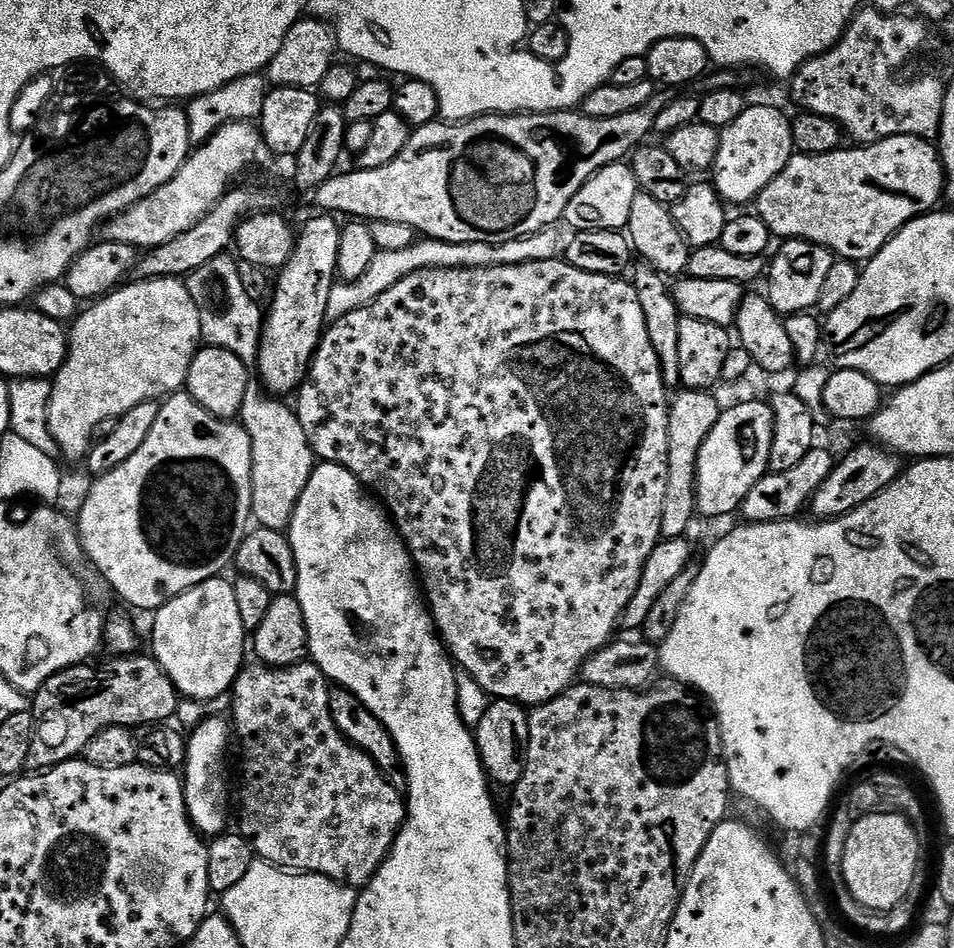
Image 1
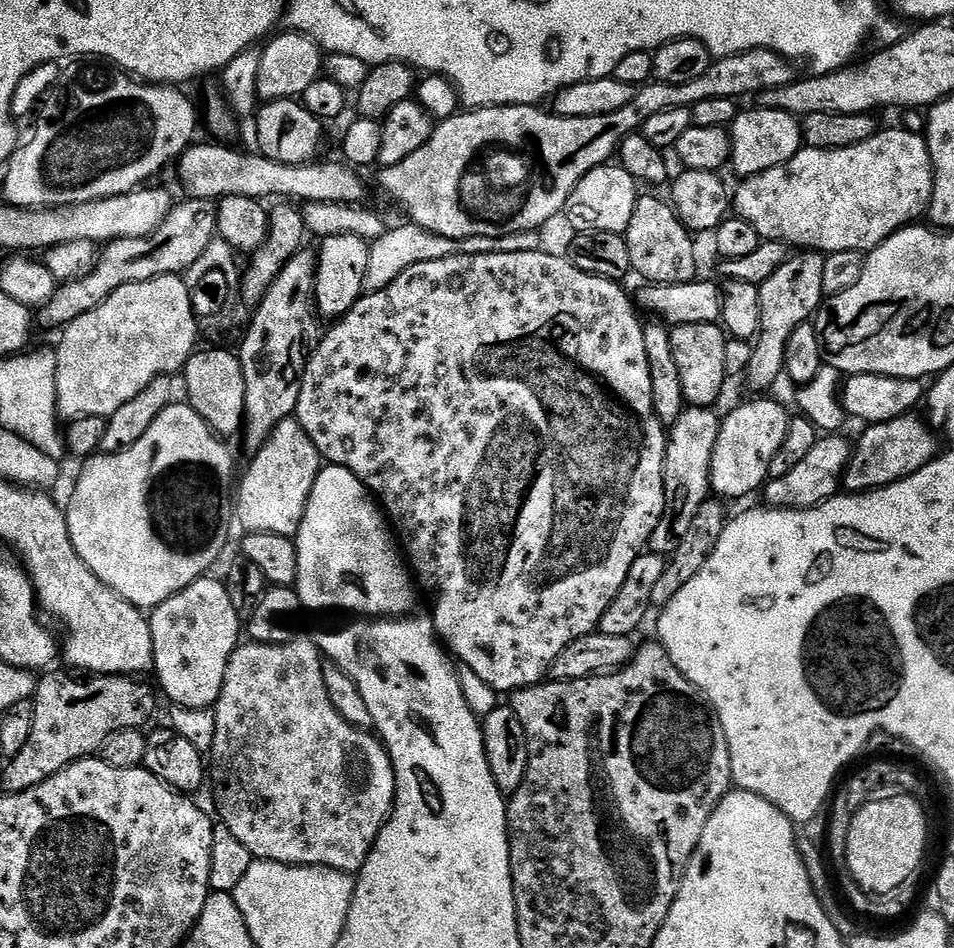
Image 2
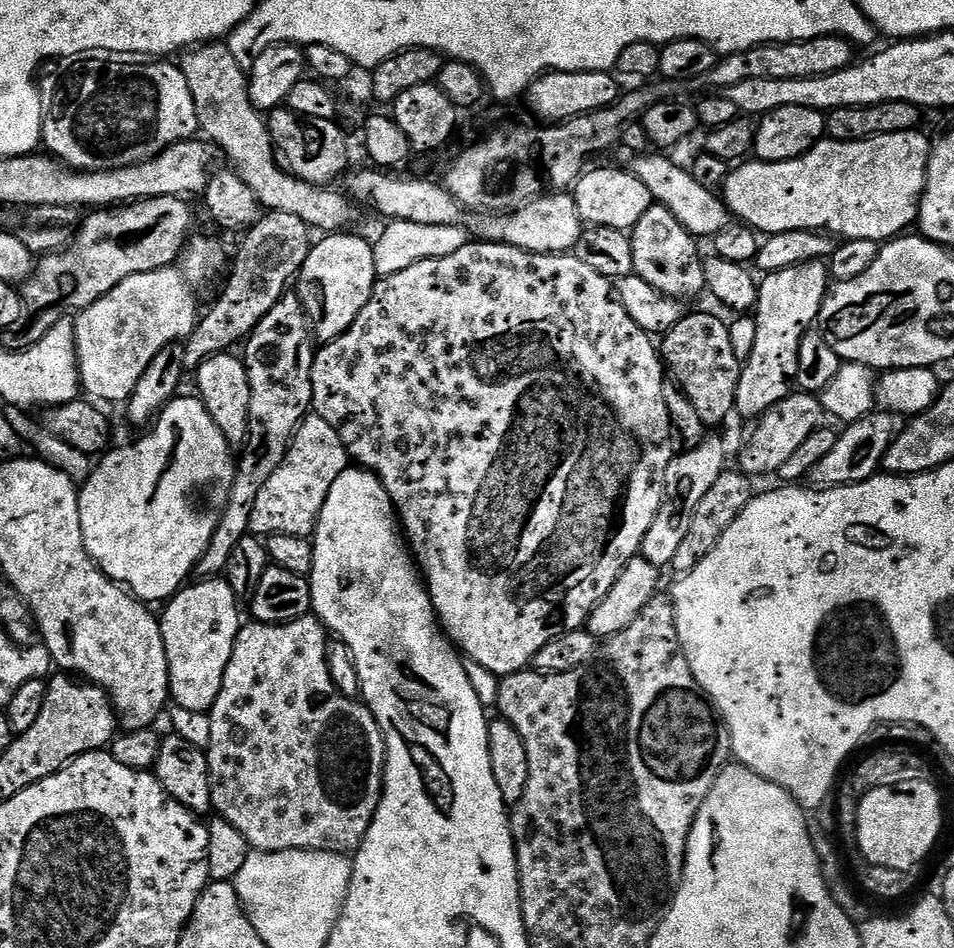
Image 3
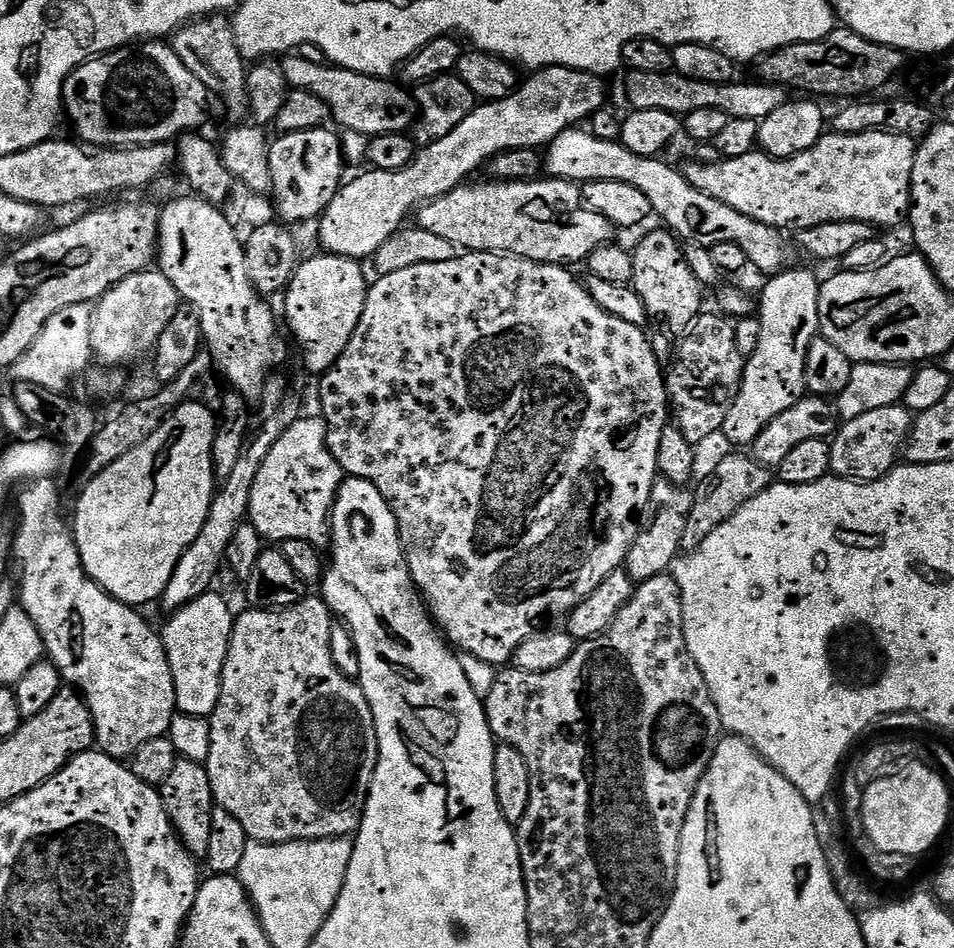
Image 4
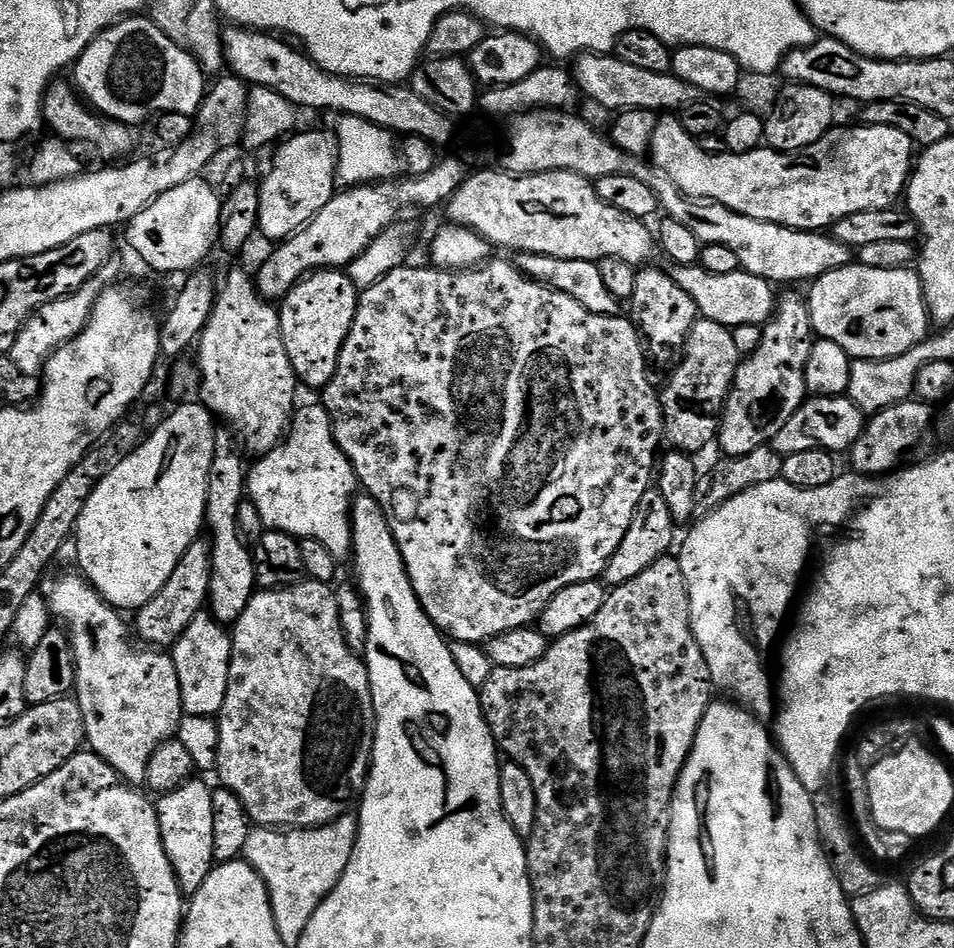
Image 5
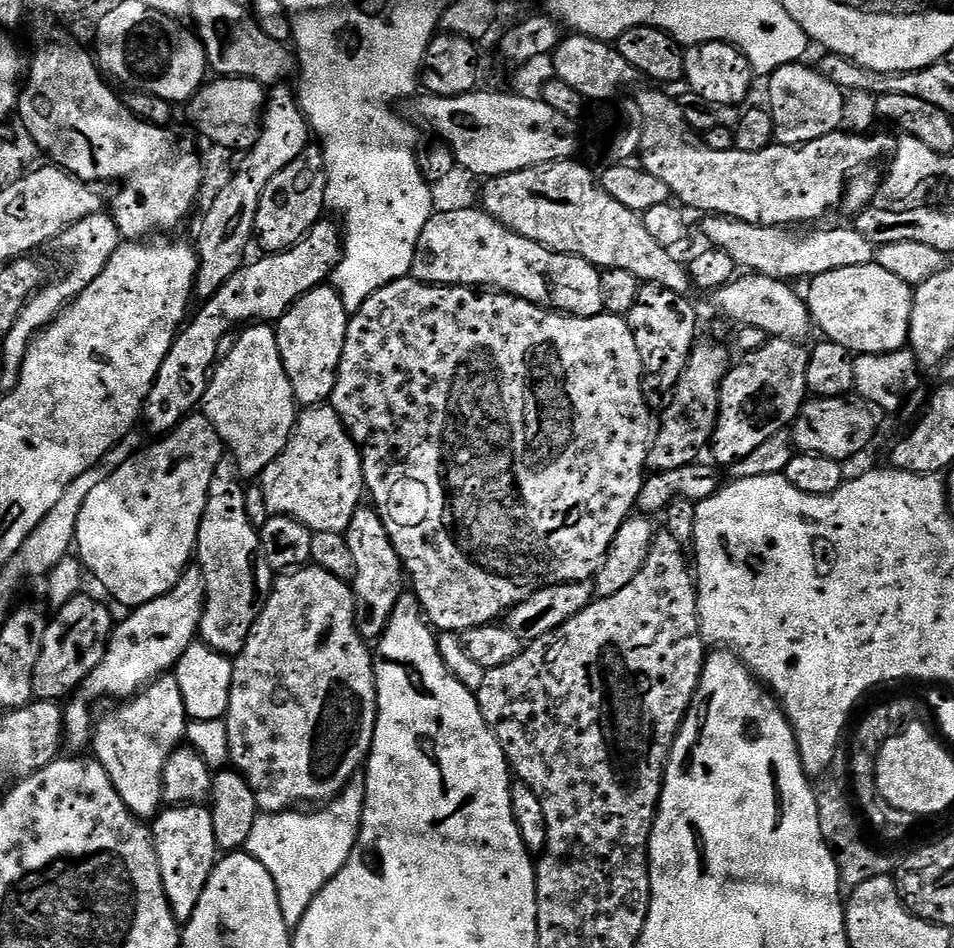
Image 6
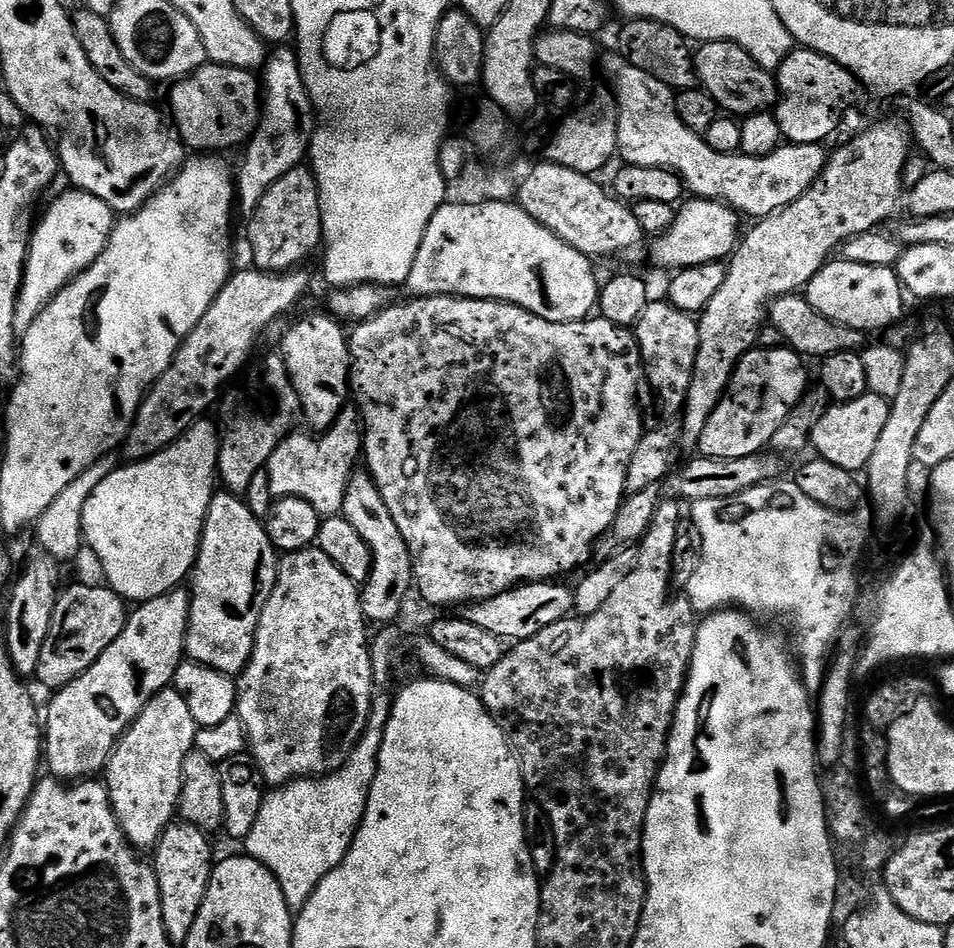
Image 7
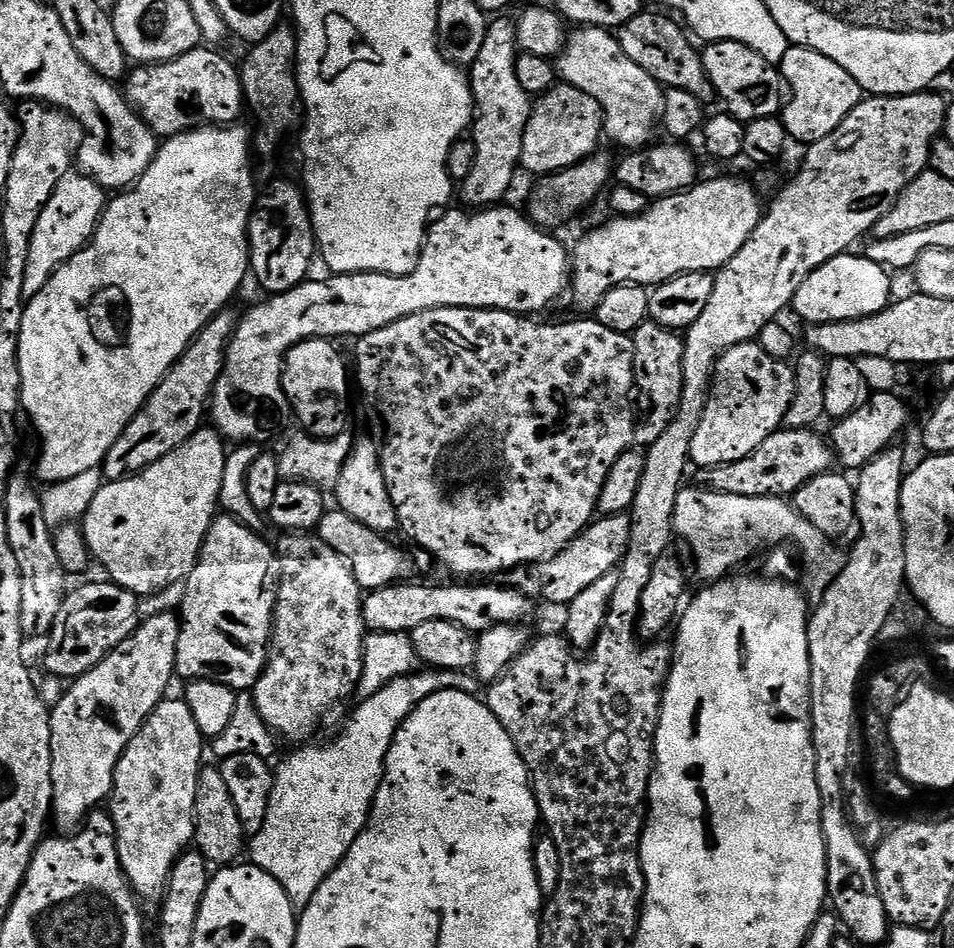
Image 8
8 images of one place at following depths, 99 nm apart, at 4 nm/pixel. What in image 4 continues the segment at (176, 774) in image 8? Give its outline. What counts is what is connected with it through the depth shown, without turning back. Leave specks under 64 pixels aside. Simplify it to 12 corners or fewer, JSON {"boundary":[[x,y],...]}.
{"boundary":[[25,483],[18,604],[116,760],[178,711],[161,633]]}

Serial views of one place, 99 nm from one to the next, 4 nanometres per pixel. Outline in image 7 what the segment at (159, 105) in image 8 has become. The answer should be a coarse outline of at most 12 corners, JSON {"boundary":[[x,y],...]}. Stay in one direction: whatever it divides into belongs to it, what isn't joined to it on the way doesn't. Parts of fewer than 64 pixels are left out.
{"boundary":[[206,62],[171,85],[189,149],[247,145],[262,88],[247,68]]}

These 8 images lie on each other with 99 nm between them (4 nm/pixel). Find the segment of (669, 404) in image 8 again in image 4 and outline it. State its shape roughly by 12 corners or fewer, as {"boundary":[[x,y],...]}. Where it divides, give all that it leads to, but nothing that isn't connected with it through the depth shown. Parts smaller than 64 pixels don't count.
{"boundary":[[671,231],[634,248],[630,286],[651,323],[679,337],[705,289]]}

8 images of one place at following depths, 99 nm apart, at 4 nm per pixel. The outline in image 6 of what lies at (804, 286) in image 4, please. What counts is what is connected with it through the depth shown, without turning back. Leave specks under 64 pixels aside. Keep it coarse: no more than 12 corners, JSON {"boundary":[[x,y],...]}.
{"boundary":[[769,339],[720,381],[710,456],[731,466],[806,403],[809,349]]}

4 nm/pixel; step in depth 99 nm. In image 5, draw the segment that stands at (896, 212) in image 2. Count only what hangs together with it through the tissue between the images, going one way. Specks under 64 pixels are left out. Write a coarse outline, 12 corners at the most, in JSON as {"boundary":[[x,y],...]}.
{"boundary":[[679,115],[651,163],[684,196],[799,232],[893,207],[914,145],[833,127],[800,152],[702,150]]}

